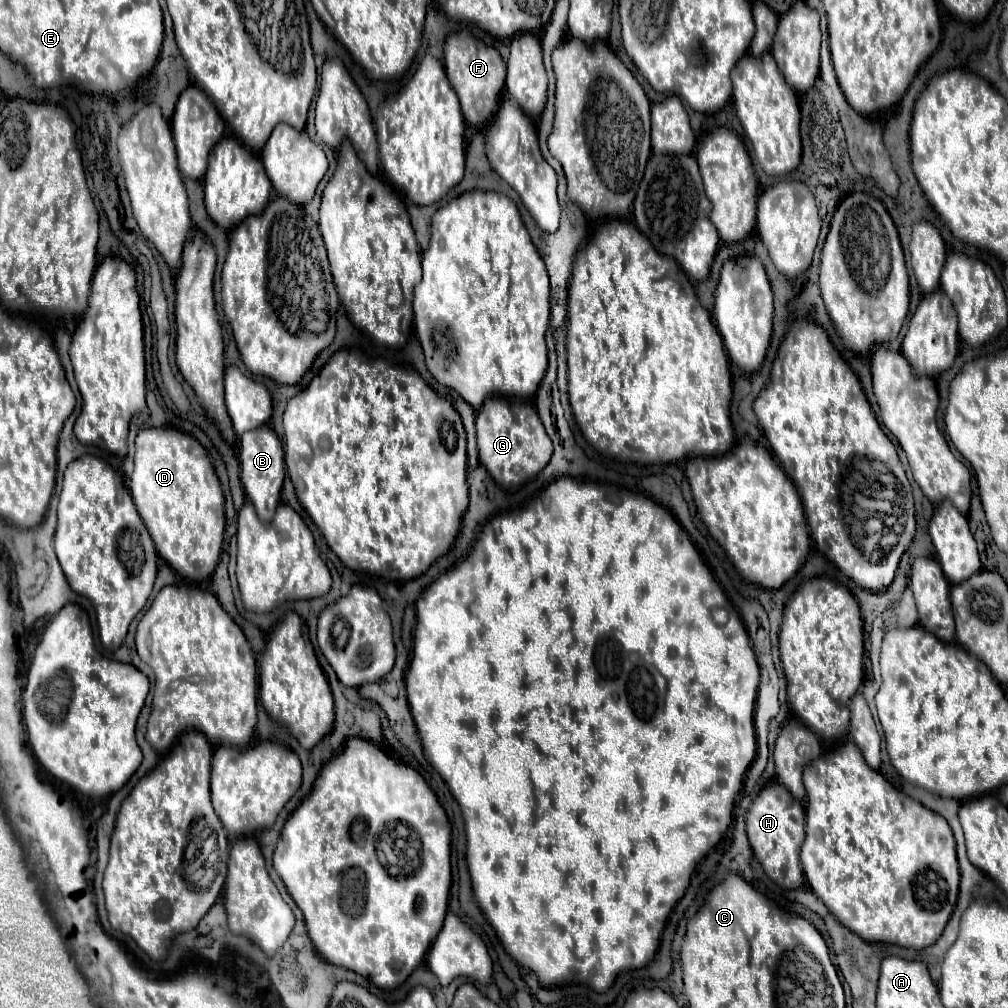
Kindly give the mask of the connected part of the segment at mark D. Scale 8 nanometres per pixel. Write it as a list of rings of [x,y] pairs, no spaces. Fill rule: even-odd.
[[[142,428],[136,434],[134,472],[128,488],[158,554],[180,576],[206,580],[218,564],[226,522],[224,494],[208,450],[182,430]]]

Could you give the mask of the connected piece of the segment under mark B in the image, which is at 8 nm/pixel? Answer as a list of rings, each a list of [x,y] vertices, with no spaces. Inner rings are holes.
[[[260,426],[240,436],[240,468],[240,480],[244,484],[248,500],[256,506],[256,512],[264,522],[272,520],[272,514],[280,502],[280,490],[284,480],[284,446],[270,426]]]

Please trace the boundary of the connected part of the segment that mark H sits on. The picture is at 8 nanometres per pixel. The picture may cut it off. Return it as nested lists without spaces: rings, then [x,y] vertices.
[[[772,782],[764,786],[746,814],[746,834],[754,850],[754,856],[762,862],[766,874],[782,888],[796,888],[804,884],[804,874],[800,866],[804,820],[806,820],[806,812],[802,804],[798,804],[798,800],[792,798],[792,794],[780,782]]]

